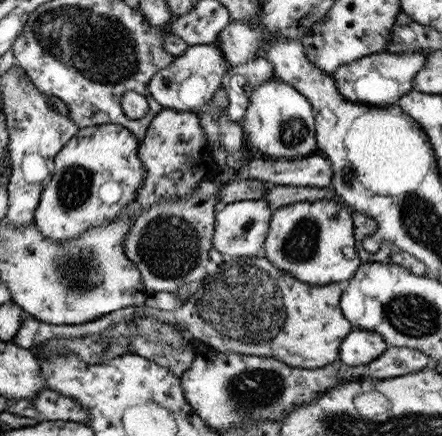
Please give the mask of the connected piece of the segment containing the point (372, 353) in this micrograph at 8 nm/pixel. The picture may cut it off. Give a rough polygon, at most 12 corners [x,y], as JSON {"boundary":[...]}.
{"boundary":[[356,329],[342,339],[345,365],[377,359],[387,344],[379,334]]}

